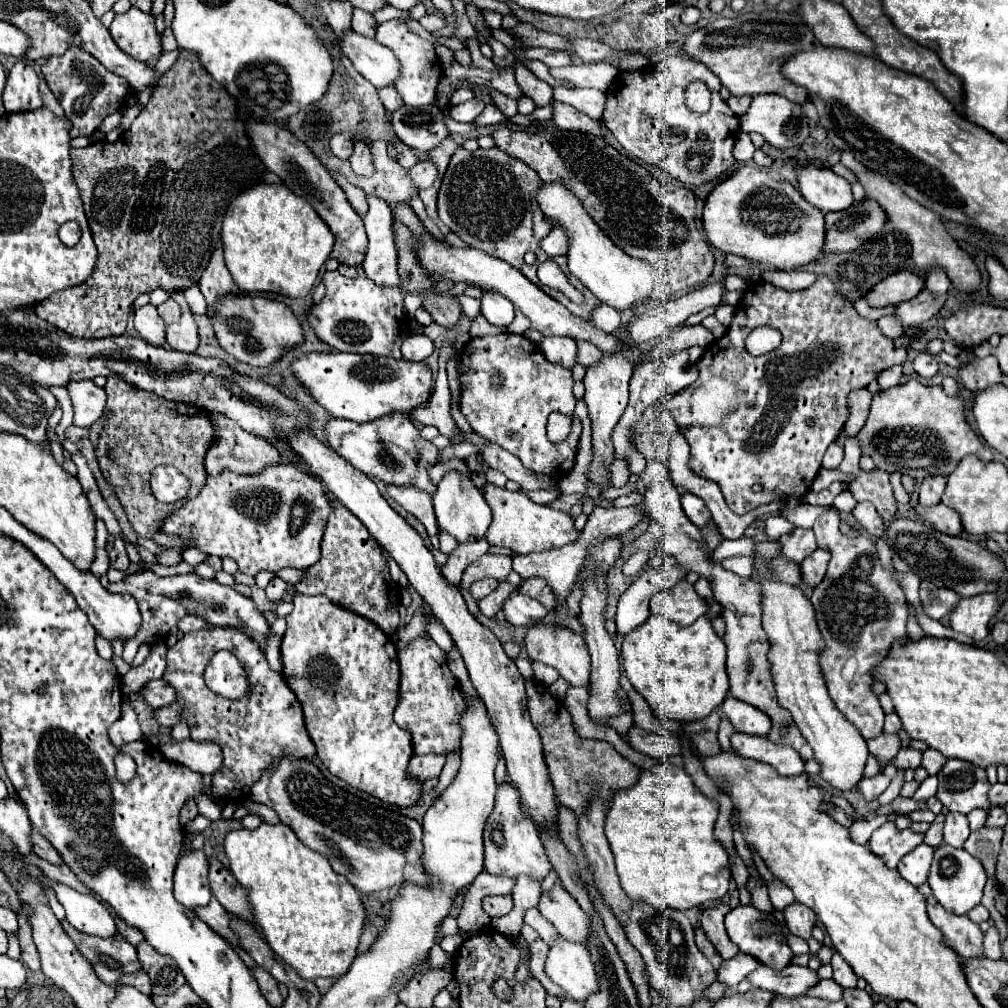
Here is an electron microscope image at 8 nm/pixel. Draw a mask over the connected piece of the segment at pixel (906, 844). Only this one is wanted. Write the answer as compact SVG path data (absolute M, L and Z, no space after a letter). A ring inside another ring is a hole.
M886 822L872 834L868 846L876 856L884 860L888 868L896 868L902 856L912 852L922 840L924 840L922 832L914 832L910 828L898 830L894 822Z

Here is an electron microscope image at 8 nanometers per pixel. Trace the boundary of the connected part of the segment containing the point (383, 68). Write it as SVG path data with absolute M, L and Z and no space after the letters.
M348 32L338 42L342 52L352 60L354 68L376 88L386 88L400 76L400 62L390 48L384 48L374 38L364 38L356 32Z

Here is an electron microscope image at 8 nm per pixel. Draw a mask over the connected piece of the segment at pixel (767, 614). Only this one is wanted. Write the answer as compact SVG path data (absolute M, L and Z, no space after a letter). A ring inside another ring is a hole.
M762 578L760 584L762 584L762 626L764 626L764 632L768 634L768 640L770 640L768 662L770 662L770 672L772 672L772 680L776 686L778 704L784 706L786 710L790 710L800 734L812 746L814 760L820 764L820 778L824 782L828 782L838 792L856 790L860 780L864 778L868 748L866 748L866 740L862 738L858 728L846 720L846 716L836 708L836 704L828 696L826 680L824 680L824 674L820 668L820 652L824 650L824 640L822 640L820 630L816 626L812 602L798 586L776 582L774 578Z

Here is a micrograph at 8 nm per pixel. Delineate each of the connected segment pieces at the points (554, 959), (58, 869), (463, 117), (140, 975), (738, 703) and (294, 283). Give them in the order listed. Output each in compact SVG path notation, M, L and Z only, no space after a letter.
M558 938L558 942L550 946L546 974L566 992L566 996L574 996L574 1000L586 1000L600 990L600 980L588 948L564 938Z
M28 854L28 856L26 856L26 864L36 864L36 866L40 866L42 872L44 872L44 876L48 876L50 880L58 880L58 882L62 882L62 884L66 884L66 886L72 886L72 888L76 888L78 892L84 892L84 894L94 894L92 890L88 890L88 886L84 886L84 884L80 884L80 882L76 880L74 872L72 872L66 864L54 866L54 864L50 864L50 862L40 860L36 854Z
M472 98L472 100L464 102L464 104L452 106L450 108L450 116L454 120L458 120L458 122L474 122L480 116L480 112L484 110L484 106L486 104L480 98Z
M138 970L138 972L130 974L130 976L122 976L118 982L130 984L130 986L138 988L142 994L148 994L148 996L150 996L150 992L152 992L152 982L150 982L150 978L148 978L148 974L146 974L144 970Z
M726 698L722 704L722 712L728 716L728 720L734 724L736 730L746 732L746 734L756 734L756 736L768 736L772 724L770 718L760 712L758 708L752 708L750 704L744 704L742 700L736 698Z
M260 184L250 188L248 192L242 192L232 200L224 224L222 224L222 244L224 244L224 256L226 266L236 280L236 284L248 292L276 292L292 298L304 298L310 294L316 276L320 272L320 266L328 260L334 236L330 228L324 224L324 220L316 214L316 210L300 196L296 196L286 186L278 184Z

